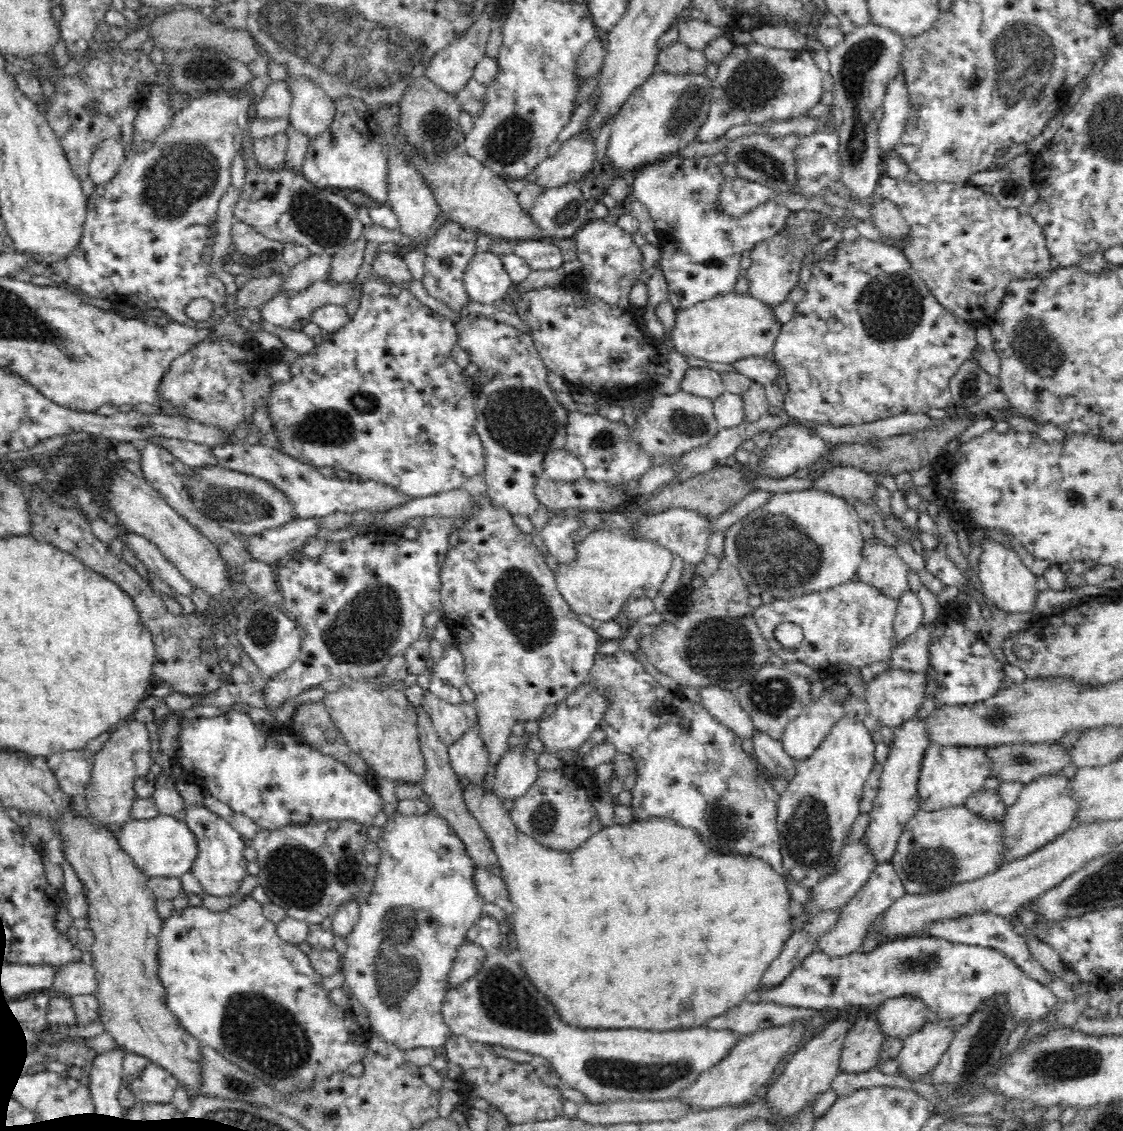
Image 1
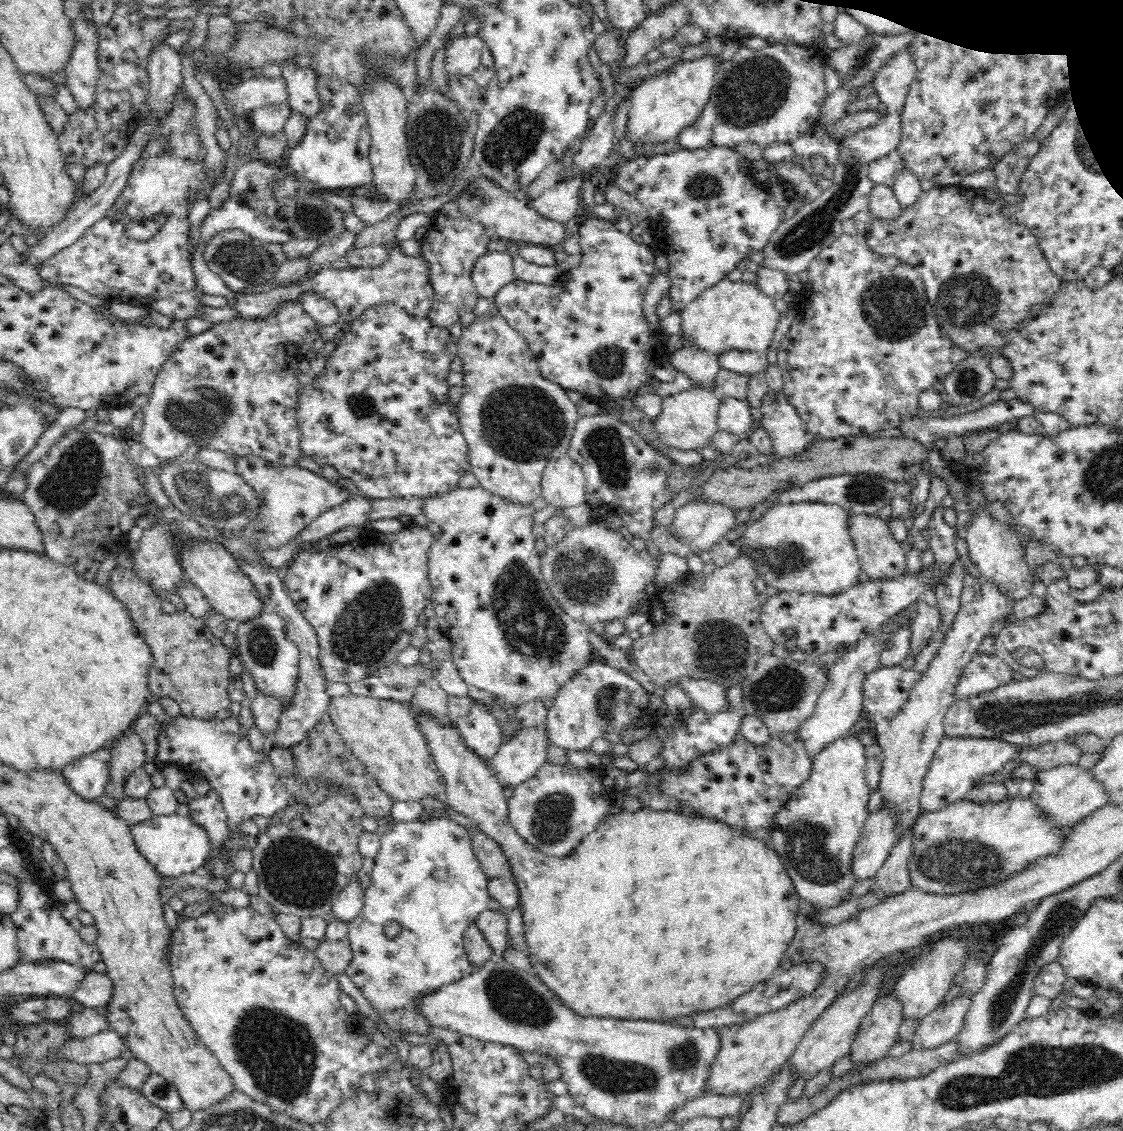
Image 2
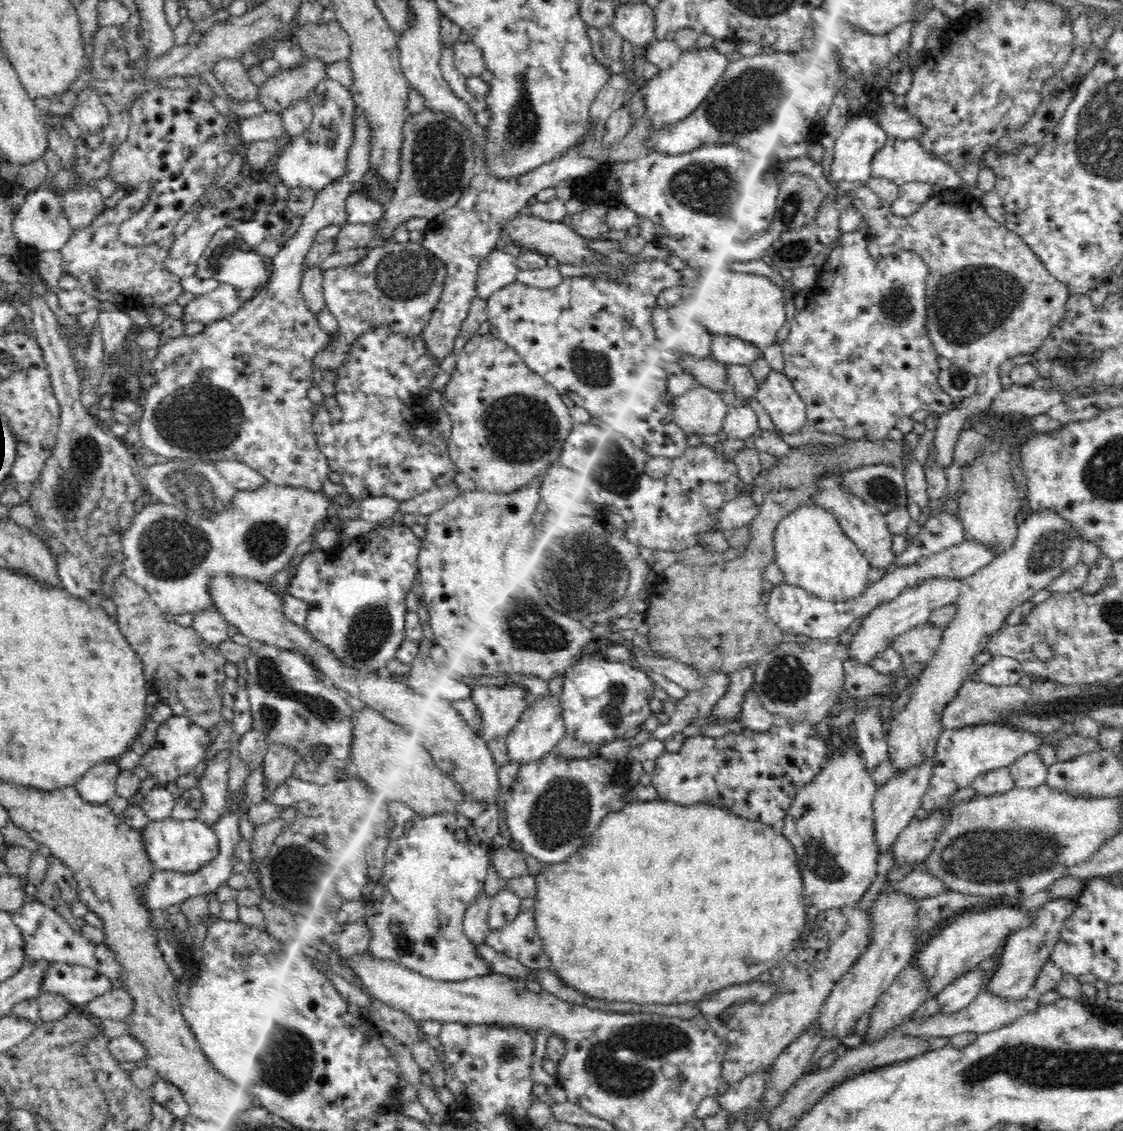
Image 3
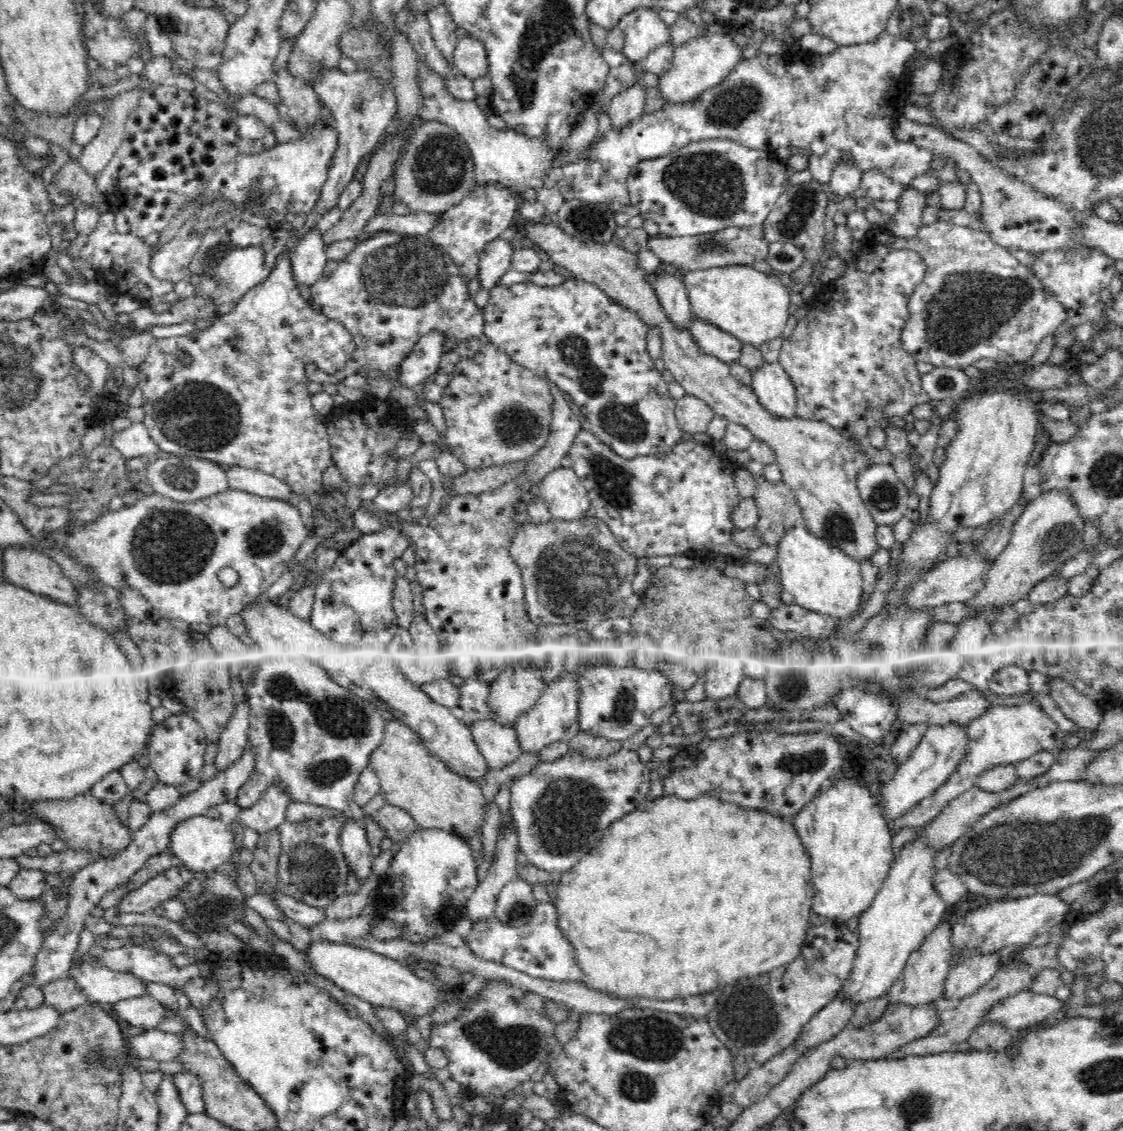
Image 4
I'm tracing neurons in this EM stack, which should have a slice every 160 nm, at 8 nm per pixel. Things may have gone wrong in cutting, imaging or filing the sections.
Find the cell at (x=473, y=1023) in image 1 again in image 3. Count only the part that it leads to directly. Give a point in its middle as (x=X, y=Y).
(x=647, y=1073)

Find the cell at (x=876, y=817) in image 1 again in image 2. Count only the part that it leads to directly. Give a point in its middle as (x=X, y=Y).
(x=914, y=736)

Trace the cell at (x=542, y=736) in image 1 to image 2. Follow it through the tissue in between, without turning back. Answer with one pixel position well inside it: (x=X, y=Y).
(x=602, y=701)

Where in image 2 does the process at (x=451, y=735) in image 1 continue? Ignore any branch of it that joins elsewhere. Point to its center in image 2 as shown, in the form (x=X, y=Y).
(x=429, y=698)

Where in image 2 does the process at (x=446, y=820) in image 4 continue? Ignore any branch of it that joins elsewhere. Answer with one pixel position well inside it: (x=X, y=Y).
(x=385, y=735)

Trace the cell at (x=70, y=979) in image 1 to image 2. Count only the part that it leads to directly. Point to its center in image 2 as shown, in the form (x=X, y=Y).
(x=94, y=991)

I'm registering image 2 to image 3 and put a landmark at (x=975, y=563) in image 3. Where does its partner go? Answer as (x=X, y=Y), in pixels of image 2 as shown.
(x=973, y=567)

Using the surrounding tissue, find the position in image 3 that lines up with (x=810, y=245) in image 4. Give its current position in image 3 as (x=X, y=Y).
(x=817, y=241)

